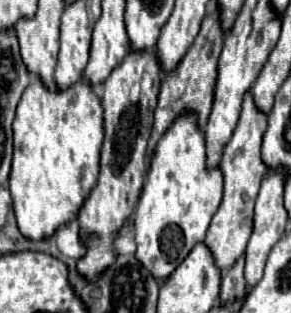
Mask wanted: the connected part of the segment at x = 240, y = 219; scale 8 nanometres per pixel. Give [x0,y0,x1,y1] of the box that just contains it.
[204,92,268,268]

